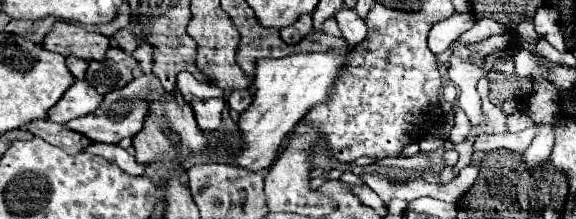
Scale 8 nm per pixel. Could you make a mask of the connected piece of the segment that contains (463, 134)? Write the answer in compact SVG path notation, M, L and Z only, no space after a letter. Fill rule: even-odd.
M458 106L456 112L454 112L454 126L452 126L452 132L450 132L448 140L454 142L454 144L464 142L468 138L468 132L470 132L470 120L464 114L464 110Z

